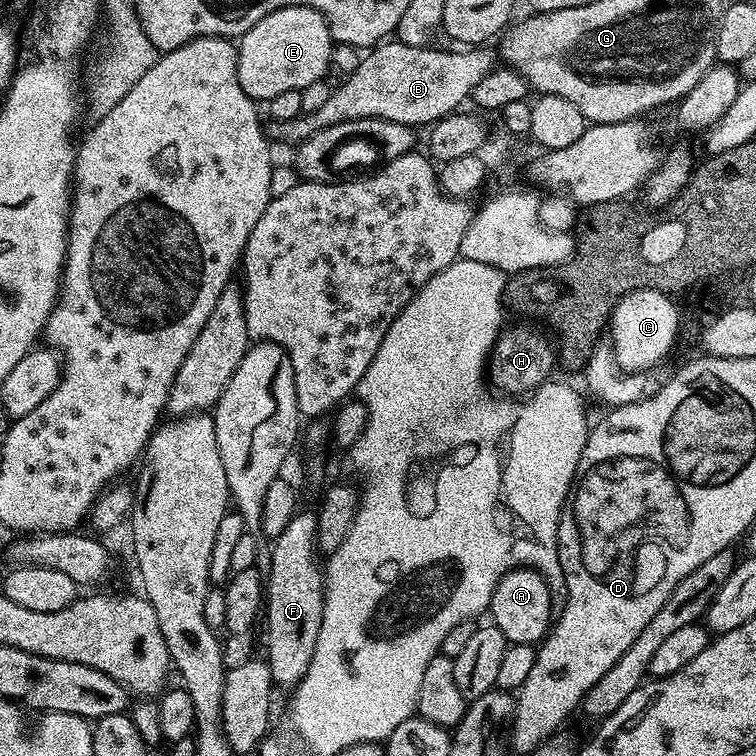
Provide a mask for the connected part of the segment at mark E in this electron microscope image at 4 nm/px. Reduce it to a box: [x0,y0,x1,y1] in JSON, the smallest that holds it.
[238,6,334,102]

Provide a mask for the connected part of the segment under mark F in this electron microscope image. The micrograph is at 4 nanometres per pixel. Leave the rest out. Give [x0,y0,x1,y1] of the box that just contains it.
[262,511,325,690]

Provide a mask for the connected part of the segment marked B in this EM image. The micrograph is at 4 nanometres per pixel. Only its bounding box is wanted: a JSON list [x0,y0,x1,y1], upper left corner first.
[274,38,494,142]

